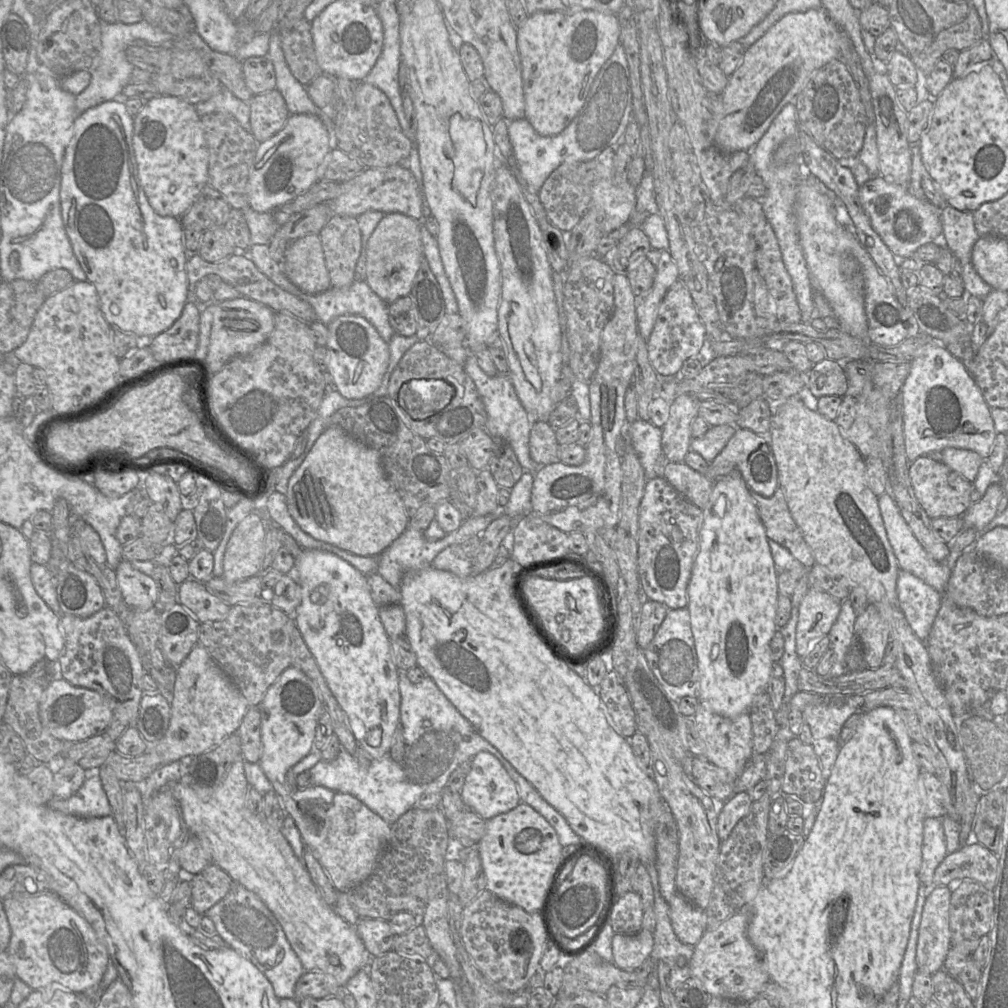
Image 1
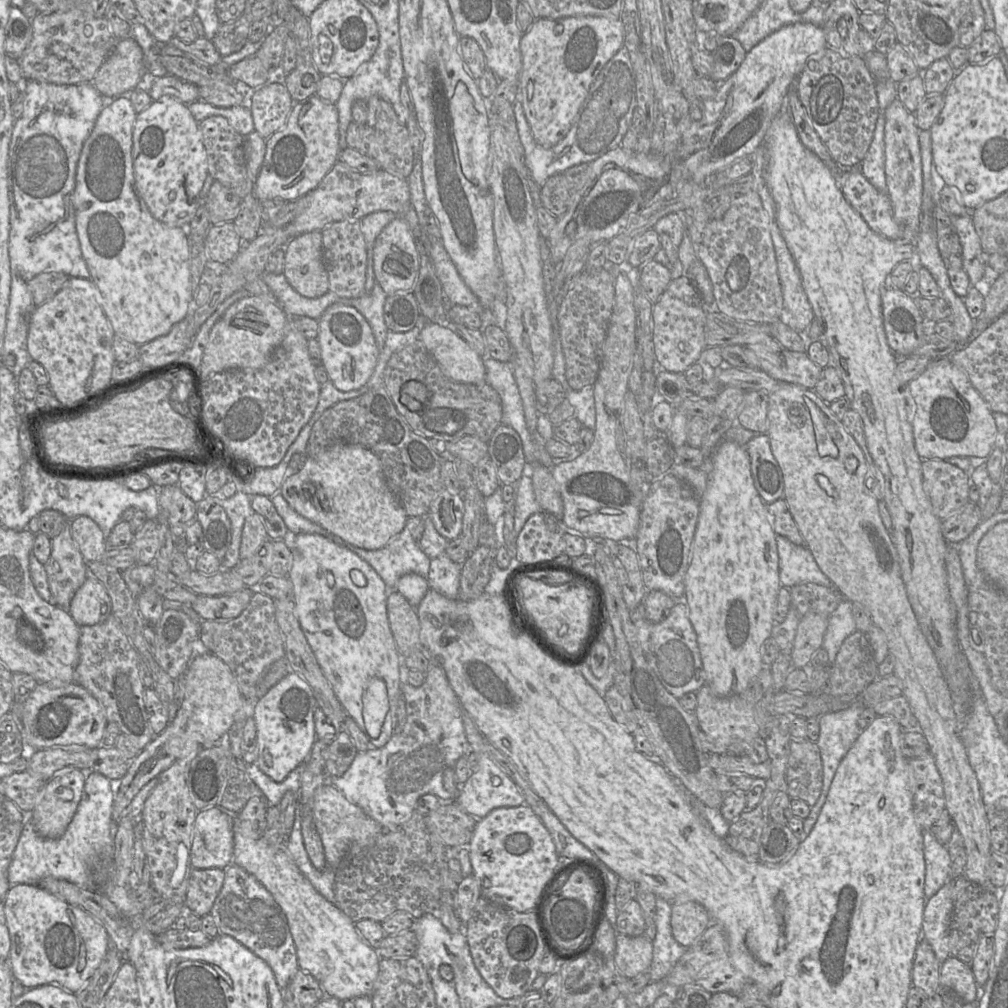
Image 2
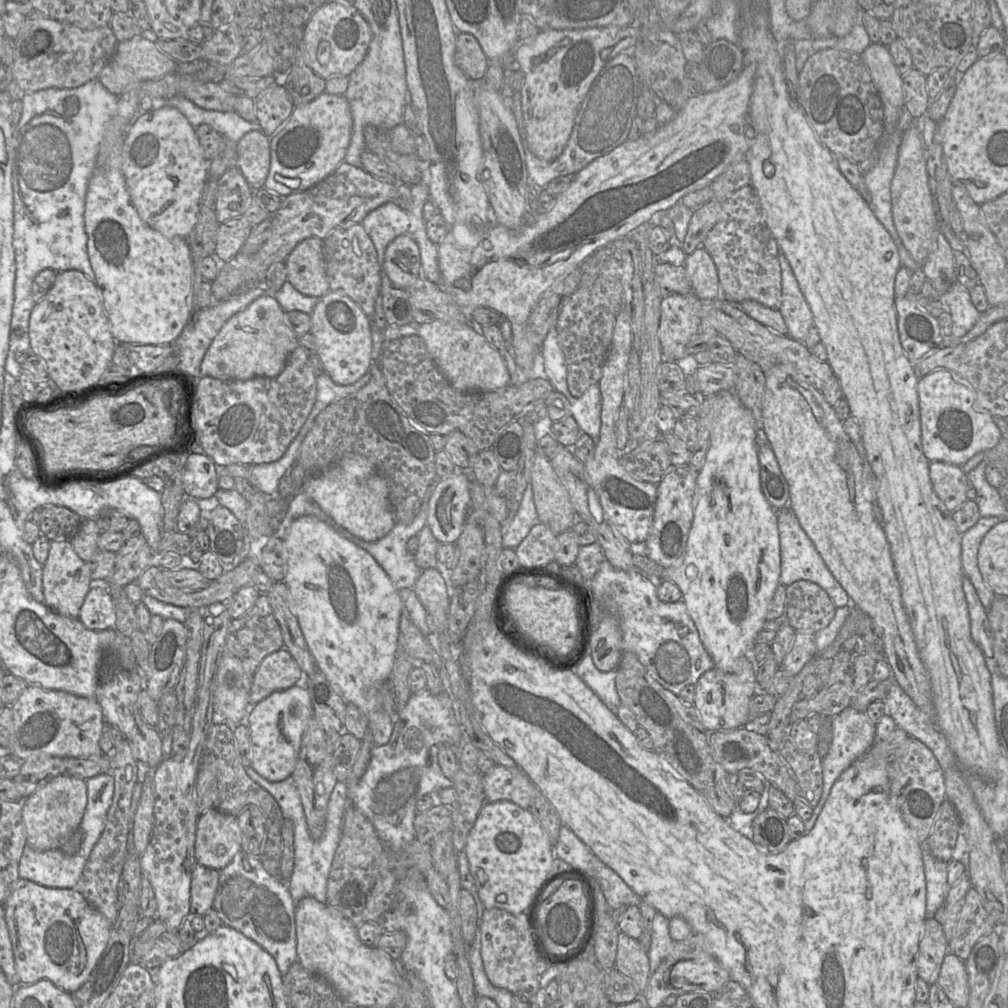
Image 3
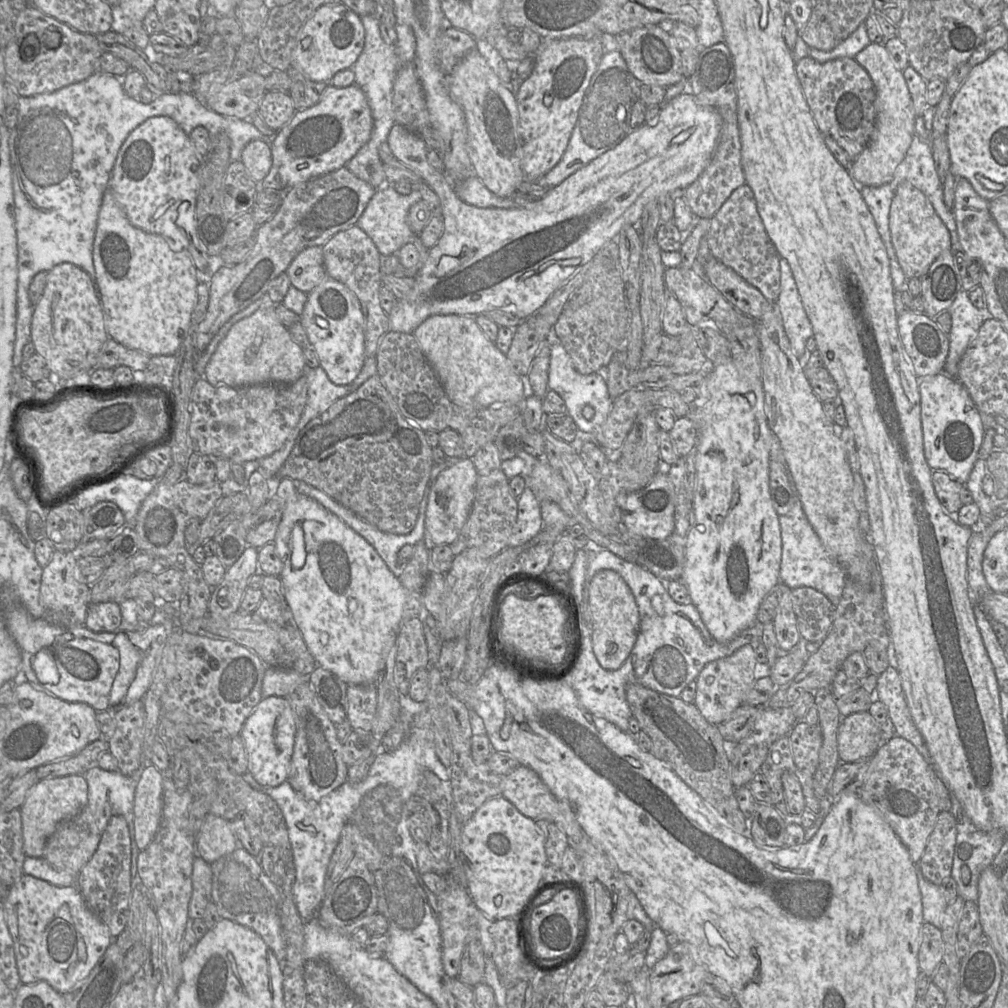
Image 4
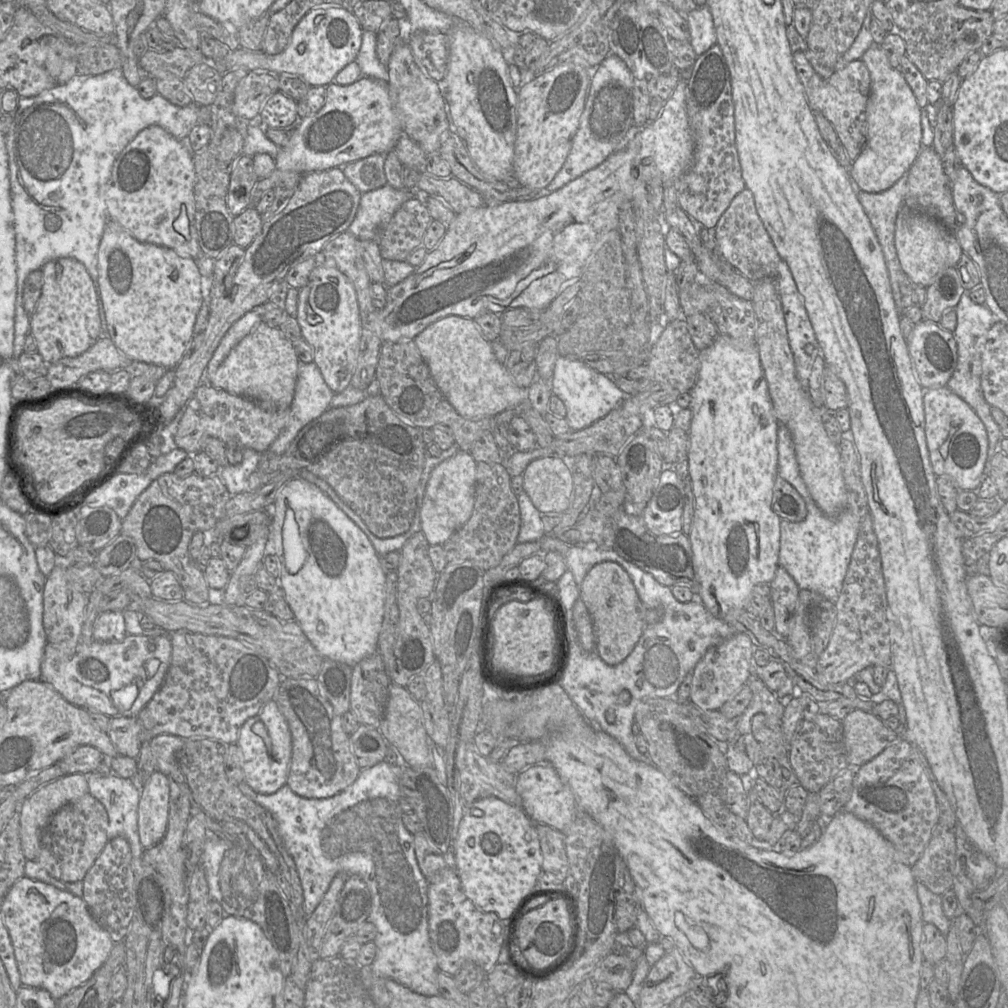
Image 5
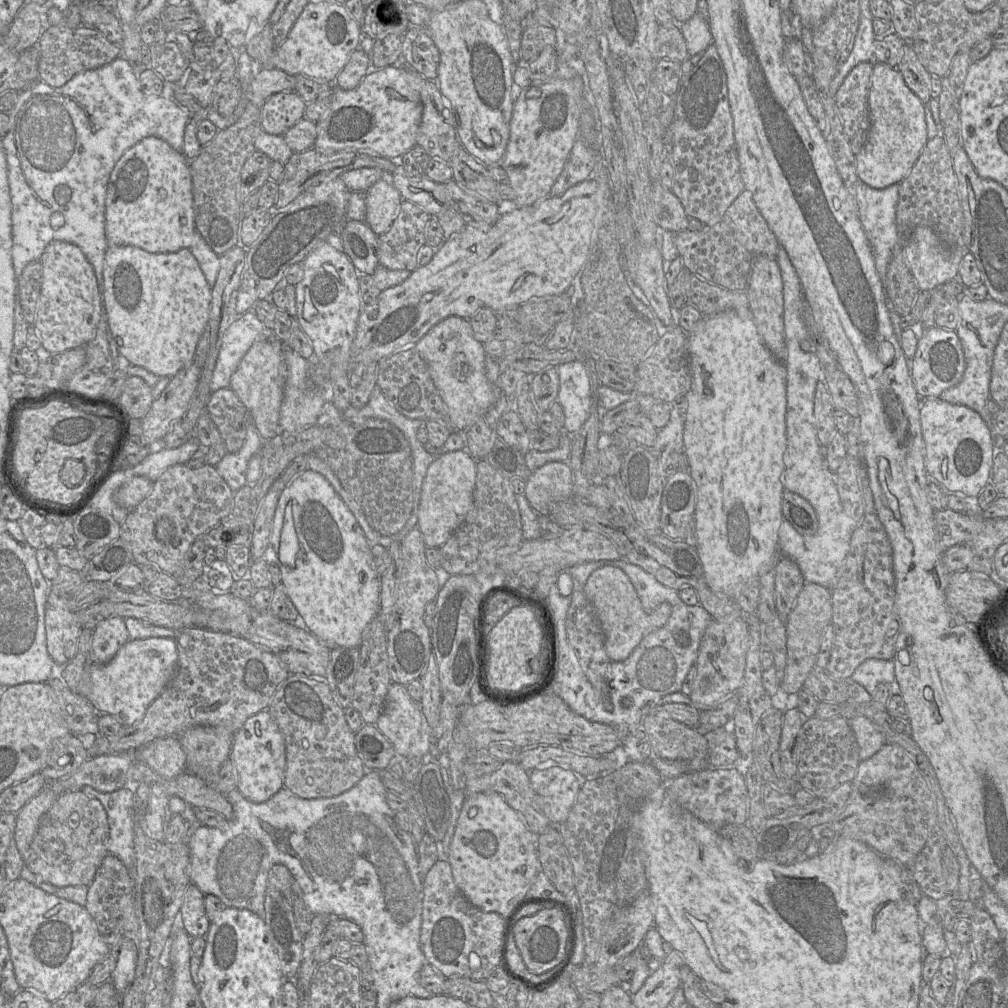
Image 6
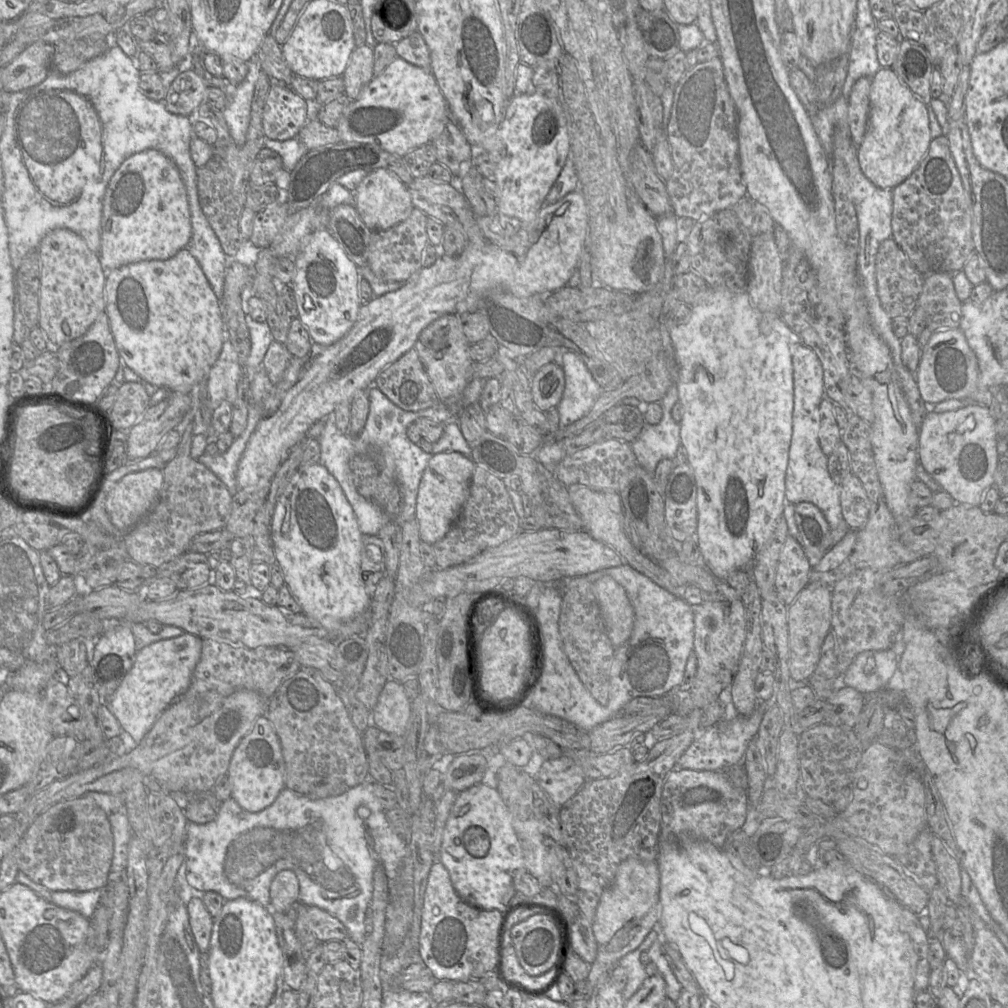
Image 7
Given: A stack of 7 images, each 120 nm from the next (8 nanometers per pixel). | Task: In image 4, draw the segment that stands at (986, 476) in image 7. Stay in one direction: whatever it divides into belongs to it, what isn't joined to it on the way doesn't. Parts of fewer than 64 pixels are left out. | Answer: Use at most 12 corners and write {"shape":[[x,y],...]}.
{"shape":[[946,373],[921,378],[925,459],[964,485],[981,413]]}

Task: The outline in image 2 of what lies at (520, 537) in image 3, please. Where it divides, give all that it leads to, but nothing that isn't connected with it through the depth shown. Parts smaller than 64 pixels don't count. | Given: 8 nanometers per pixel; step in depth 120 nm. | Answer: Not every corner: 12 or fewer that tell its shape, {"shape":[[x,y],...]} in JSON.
{"shape":[[532,478],[517,481],[514,527],[511,543],[516,542],[529,517],[540,510]]}

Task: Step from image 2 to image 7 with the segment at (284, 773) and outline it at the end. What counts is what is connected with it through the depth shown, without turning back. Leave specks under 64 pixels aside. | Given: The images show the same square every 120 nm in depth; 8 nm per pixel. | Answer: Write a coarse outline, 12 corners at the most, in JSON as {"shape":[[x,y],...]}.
{"shape":[[266,715],[236,746],[231,798],[252,813],[285,788],[281,744]]}

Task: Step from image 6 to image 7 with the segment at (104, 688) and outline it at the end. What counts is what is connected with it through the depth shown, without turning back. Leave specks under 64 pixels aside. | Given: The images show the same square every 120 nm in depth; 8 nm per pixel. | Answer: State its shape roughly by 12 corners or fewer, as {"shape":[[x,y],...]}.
{"shape":[[202,638],[136,651],[104,701],[139,744],[190,687]]}

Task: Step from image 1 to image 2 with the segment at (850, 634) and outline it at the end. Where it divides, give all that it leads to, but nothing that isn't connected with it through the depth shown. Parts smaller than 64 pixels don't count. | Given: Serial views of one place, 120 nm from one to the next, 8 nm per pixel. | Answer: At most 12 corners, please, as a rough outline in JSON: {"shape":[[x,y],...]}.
{"shape":[[851,601],[829,616],[822,641],[830,665],[843,641],[856,630]]}

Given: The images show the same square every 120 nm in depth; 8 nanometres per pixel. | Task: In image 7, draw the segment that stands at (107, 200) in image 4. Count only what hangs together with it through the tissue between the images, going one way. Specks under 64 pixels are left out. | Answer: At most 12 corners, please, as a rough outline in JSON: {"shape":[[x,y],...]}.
{"shape":[[186,247],[106,271],[125,365],[187,393],[226,328]]}

